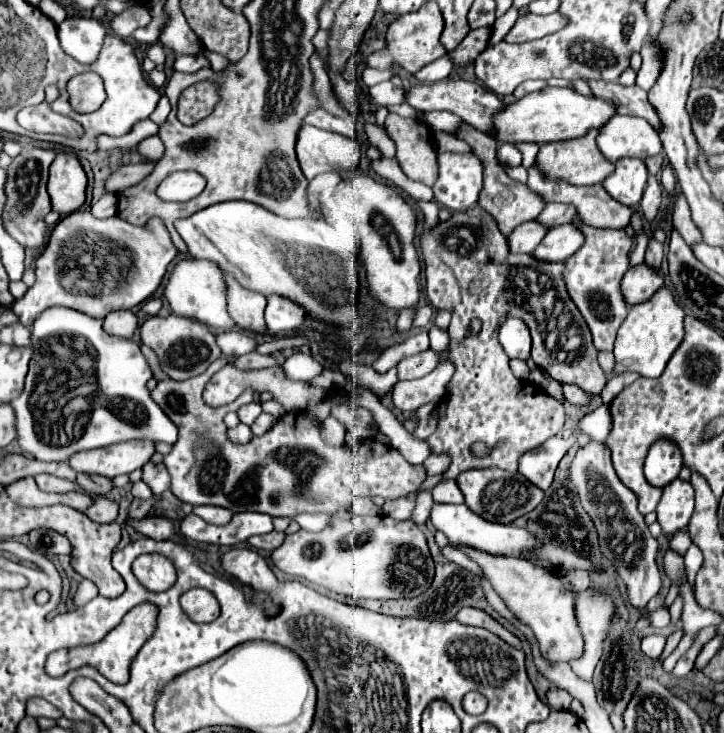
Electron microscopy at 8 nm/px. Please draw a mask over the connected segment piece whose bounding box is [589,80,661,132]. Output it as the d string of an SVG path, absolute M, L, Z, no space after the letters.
M589 82L593 94L603 98L615 106L617 114L629 114L645 118L657 132L661 132L661 120L657 110L649 104L647 92L639 90L639 86L621 86L619 82Z

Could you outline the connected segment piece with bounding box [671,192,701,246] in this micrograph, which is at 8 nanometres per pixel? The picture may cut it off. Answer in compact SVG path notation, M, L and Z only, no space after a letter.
M677 192L673 196L673 204L671 204L671 216L673 216L673 226L679 230L679 234L683 236L683 240L691 246L691 242L701 242L699 238L699 228L693 224L691 220L691 212L689 212L689 204L683 196L683 192Z

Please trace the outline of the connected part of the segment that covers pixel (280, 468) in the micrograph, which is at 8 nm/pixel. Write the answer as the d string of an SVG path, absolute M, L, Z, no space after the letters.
M227 358L215 360L203 374L175 382L175 380L159 380L157 388L151 392L151 398L155 404L161 406L161 410L177 424L179 428L179 440L175 442L171 454L165 456L163 464L169 470L171 476L171 492L181 500L191 506L199 504L211 504L211 506L221 506L229 508L235 512L263 512L269 516L287 516L293 518L301 512L311 512L311 514L335 514L339 510L349 510L353 498L365 496L381 496L385 500L395 500L395 498L405 498L407 494L419 490L419 486L425 480L425 468L423 466L411 466L395 448L371 440L369 444L363 444L361 450L351 452L347 446L327 446L321 440L321 426L311 420L309 416L305 418L301 412L295 414L285 414L267 434L255 438L255 442L249 444L233 444L225 436L225 424L223 416L229 412L236 412L243 404L253 402L253 392L247 390L239 398L227 404L213 408L203 402L203 388L209 382L209 378L227 364Z

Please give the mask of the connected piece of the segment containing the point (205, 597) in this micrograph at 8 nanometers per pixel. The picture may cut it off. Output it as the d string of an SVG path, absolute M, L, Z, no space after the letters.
M193 588L181 596L181 608L193 622L213 622L219 616L215 596L203 588Z

